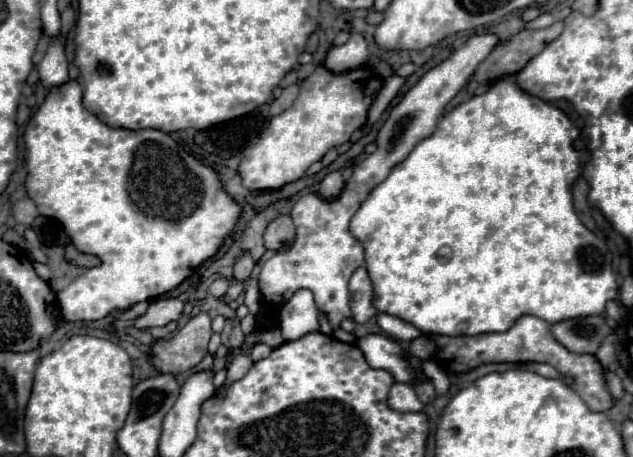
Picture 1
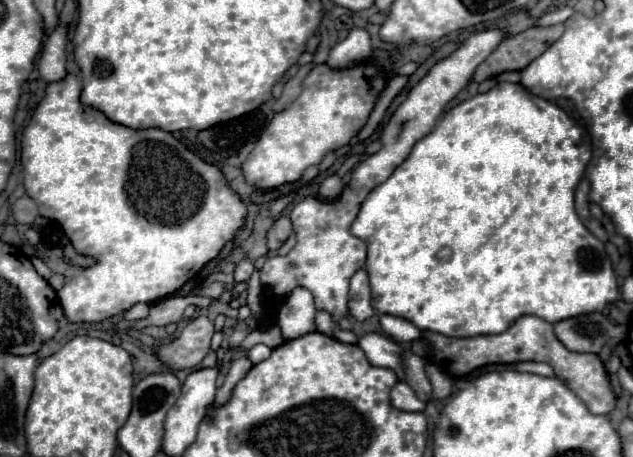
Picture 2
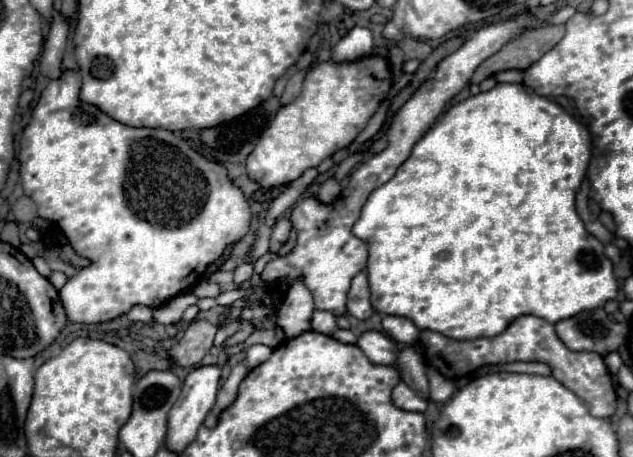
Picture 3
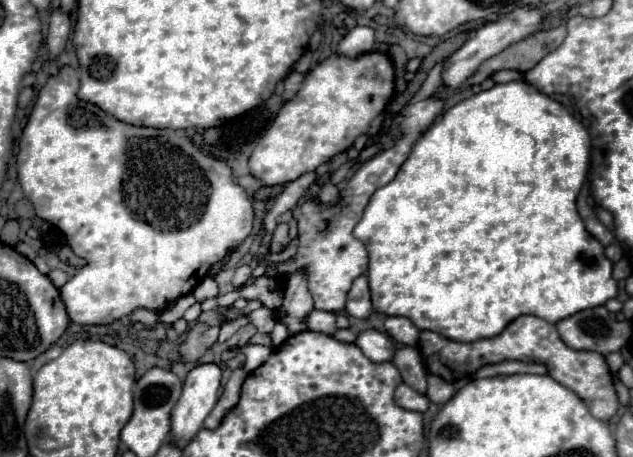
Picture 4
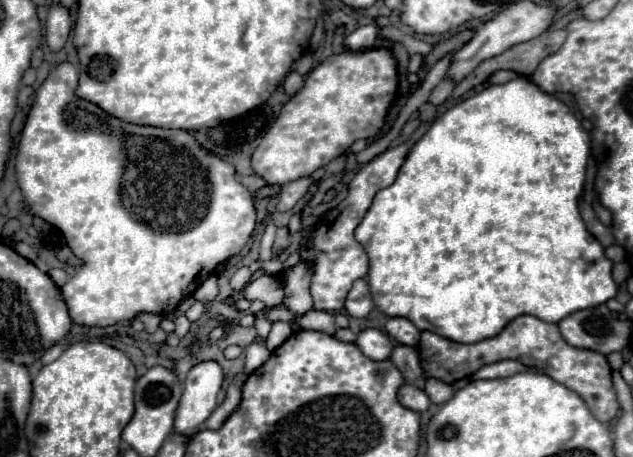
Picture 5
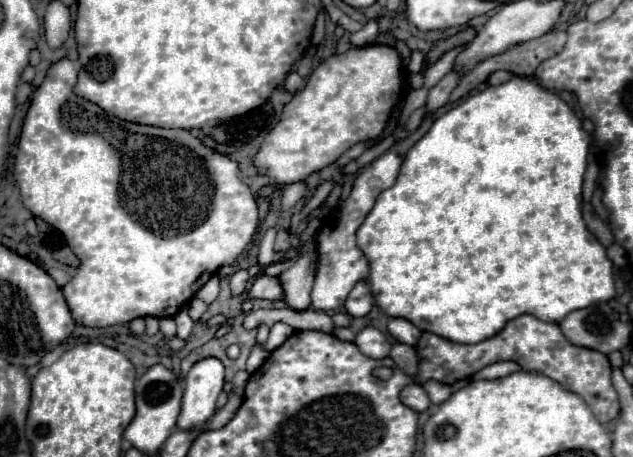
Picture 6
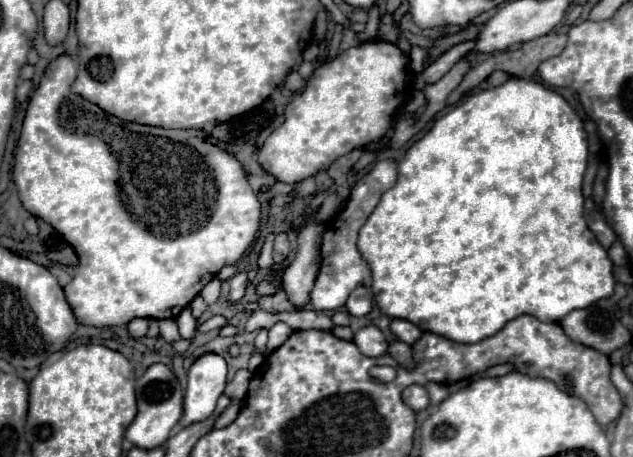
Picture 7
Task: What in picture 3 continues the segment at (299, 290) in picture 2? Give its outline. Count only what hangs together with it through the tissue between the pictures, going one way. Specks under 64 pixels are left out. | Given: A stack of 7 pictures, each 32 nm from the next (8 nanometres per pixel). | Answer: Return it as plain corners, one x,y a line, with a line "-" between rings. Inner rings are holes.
302,278
290,282
282,306
278,308
278,326
284,328
286,336
298,336
310,330
310,316
314,312
314,302
310,290
304,286

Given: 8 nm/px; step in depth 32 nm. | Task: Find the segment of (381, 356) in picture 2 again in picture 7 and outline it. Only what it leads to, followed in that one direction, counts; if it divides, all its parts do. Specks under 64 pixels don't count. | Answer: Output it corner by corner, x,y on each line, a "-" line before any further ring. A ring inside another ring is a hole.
364,326
364,328
360,328
354,334
354,344
358,346
358,350
364,356
372,356
372,358
386,354
386,348
388,348
388,342
386,342
384,334
376,326

